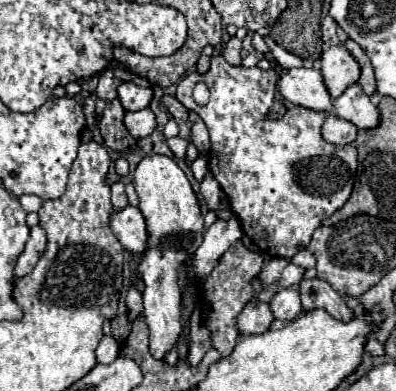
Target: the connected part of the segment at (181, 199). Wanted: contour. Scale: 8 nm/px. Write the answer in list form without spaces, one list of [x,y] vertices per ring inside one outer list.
[[[147,155],[139,161],[133,185],[139,195],[139,209],[147,223],[147,249],[141,253],[139,273],[143,275],[145,321],[151,333],[151,353],[157,359],[175,347],[181,333],[181,295],[177,285],[179,267],[203,241],[203,215],[197,197],[177,163],[167,155]]]

